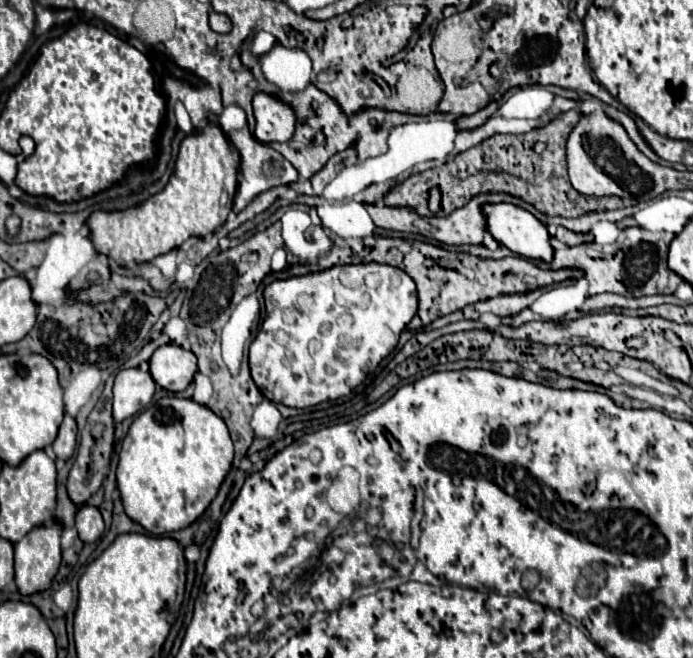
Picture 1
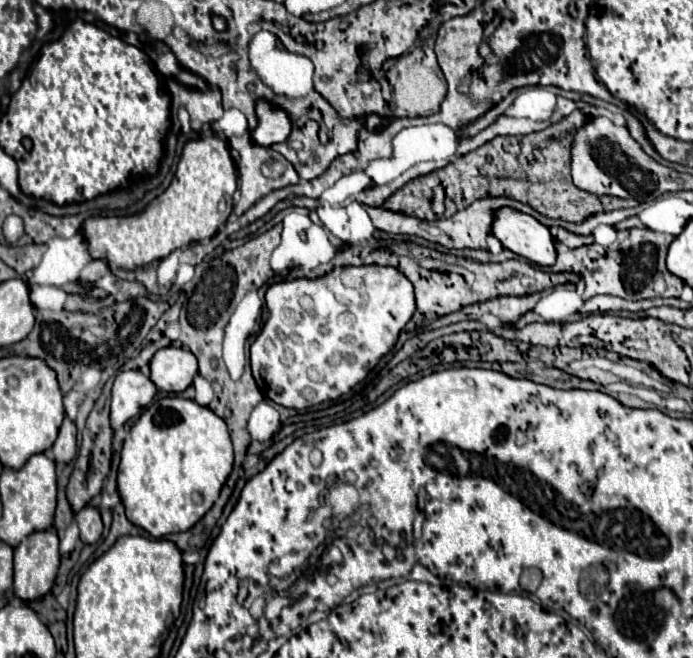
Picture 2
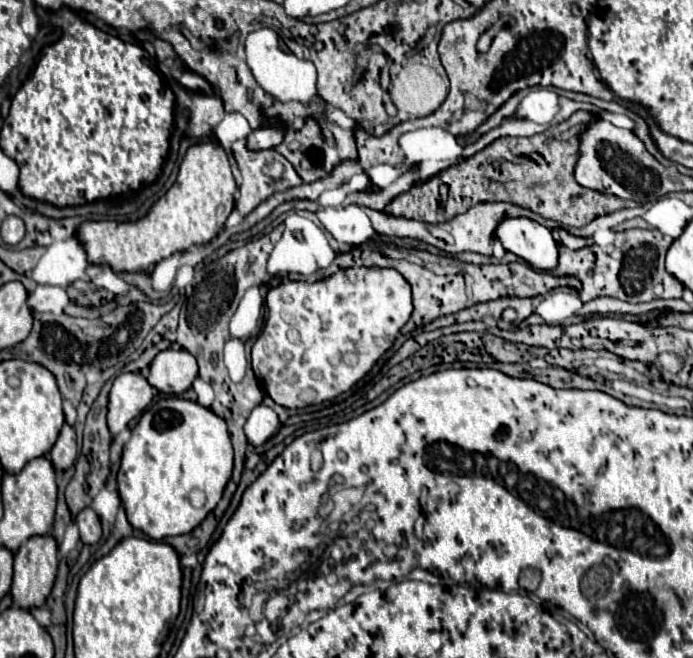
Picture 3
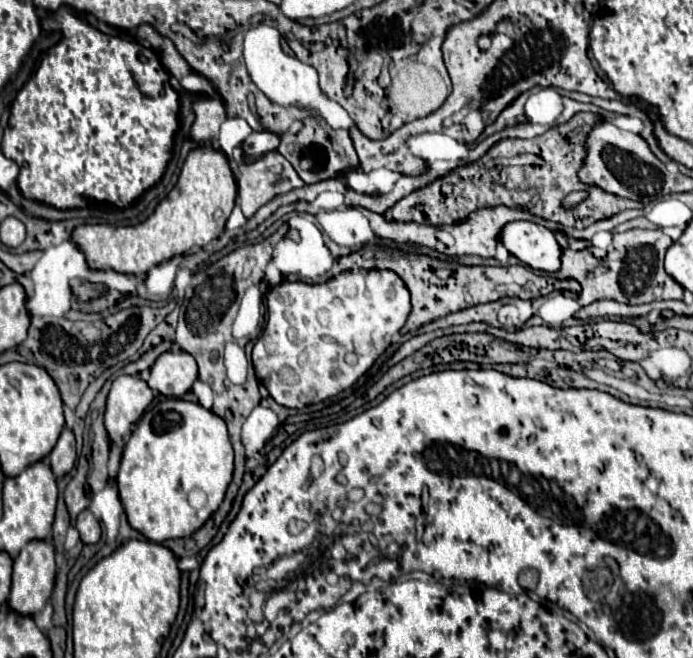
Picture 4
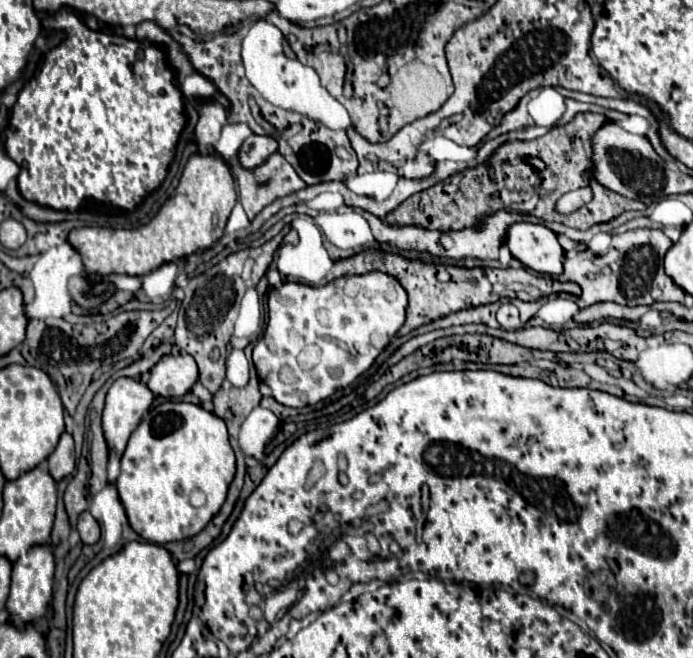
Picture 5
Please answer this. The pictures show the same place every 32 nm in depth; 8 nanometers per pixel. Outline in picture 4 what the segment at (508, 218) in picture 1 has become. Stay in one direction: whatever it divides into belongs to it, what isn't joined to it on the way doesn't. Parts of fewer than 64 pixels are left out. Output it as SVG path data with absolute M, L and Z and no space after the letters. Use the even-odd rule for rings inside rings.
M514 220L500 230L500 242L510 254L532 270L556 272L560 268L560 246L554 232L528 220Z

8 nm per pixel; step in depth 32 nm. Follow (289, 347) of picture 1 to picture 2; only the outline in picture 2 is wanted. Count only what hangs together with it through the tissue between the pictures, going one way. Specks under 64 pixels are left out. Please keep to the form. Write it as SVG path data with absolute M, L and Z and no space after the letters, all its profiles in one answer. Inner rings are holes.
M342 266L318 278L296 278L276 282L266 290L268 318L250 346L250 366L258 388L266 398L286 408L308 408L326 400L334 400L356 384L386 356L402 328L416 312L414 284L392 266Z

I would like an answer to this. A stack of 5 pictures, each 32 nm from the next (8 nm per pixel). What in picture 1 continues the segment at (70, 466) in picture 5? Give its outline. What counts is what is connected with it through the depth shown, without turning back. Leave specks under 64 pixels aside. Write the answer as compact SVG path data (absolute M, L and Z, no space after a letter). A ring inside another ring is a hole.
M68 412L64 414L64 422L60 424L60 430L58 430L58 436L56 436L52 448L54 448L56 456L62 458L62 460L68 460L74 454L74 448L76 448L76 420Z

